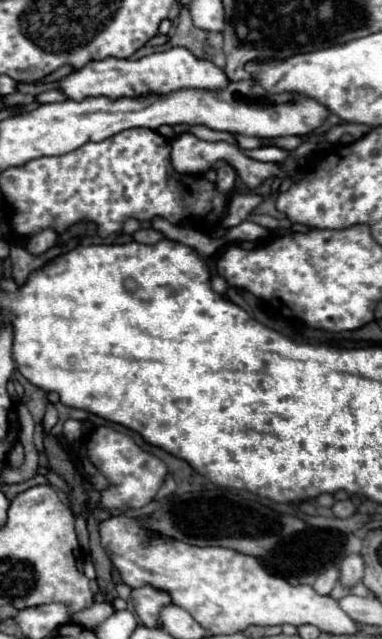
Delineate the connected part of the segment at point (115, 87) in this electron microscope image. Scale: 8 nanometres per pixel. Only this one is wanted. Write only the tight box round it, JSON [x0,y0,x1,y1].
[59,47,229,101]

